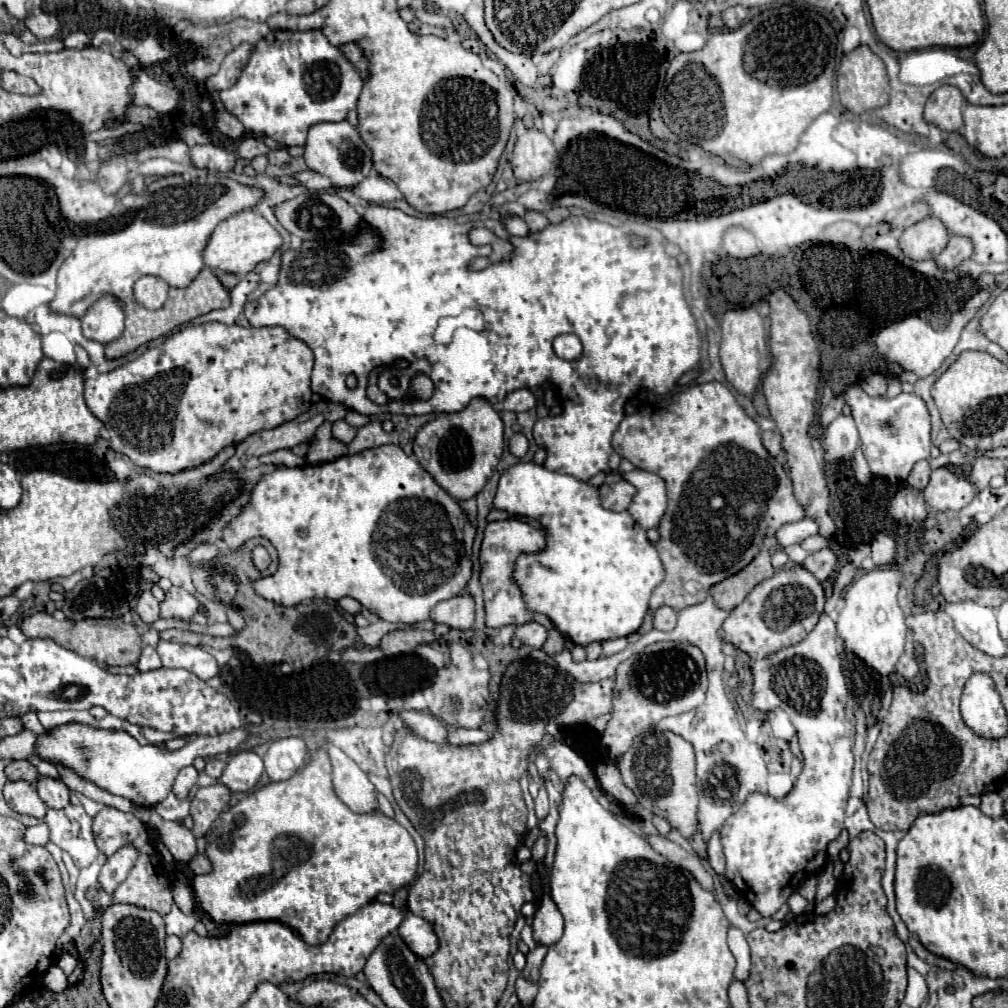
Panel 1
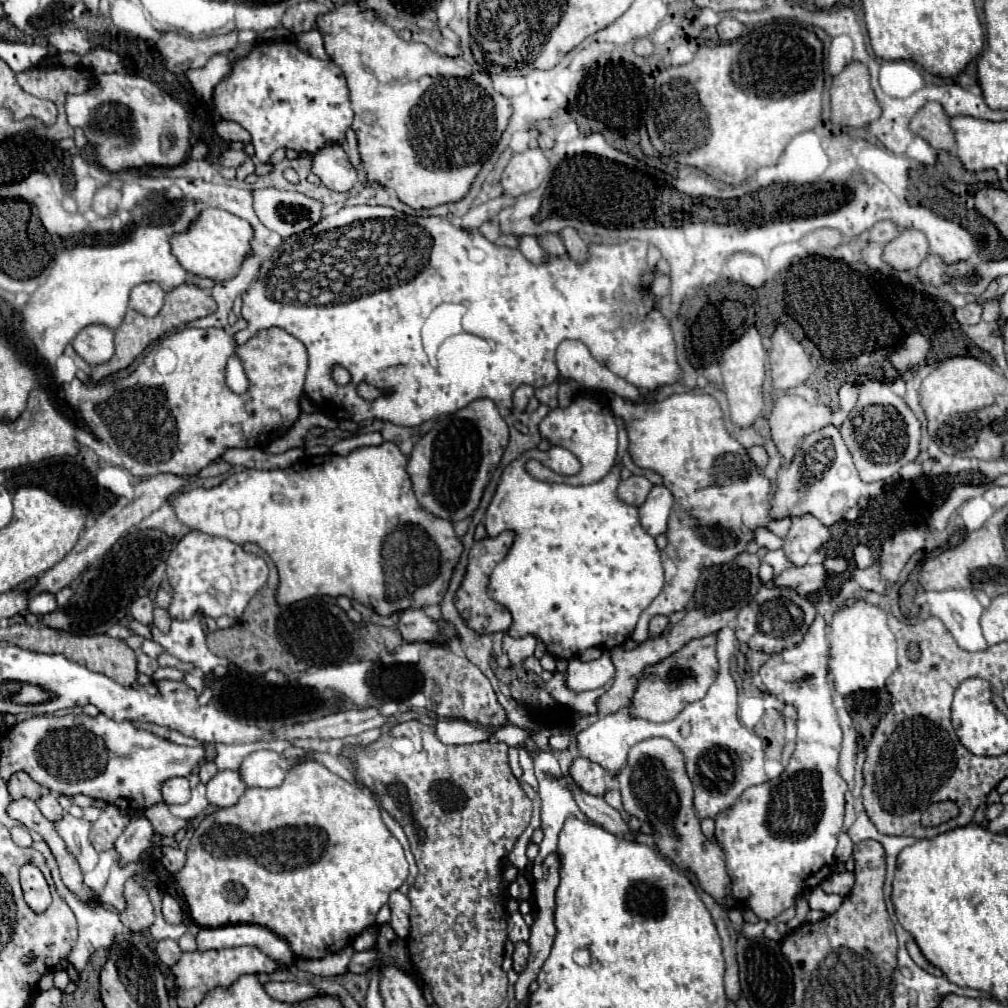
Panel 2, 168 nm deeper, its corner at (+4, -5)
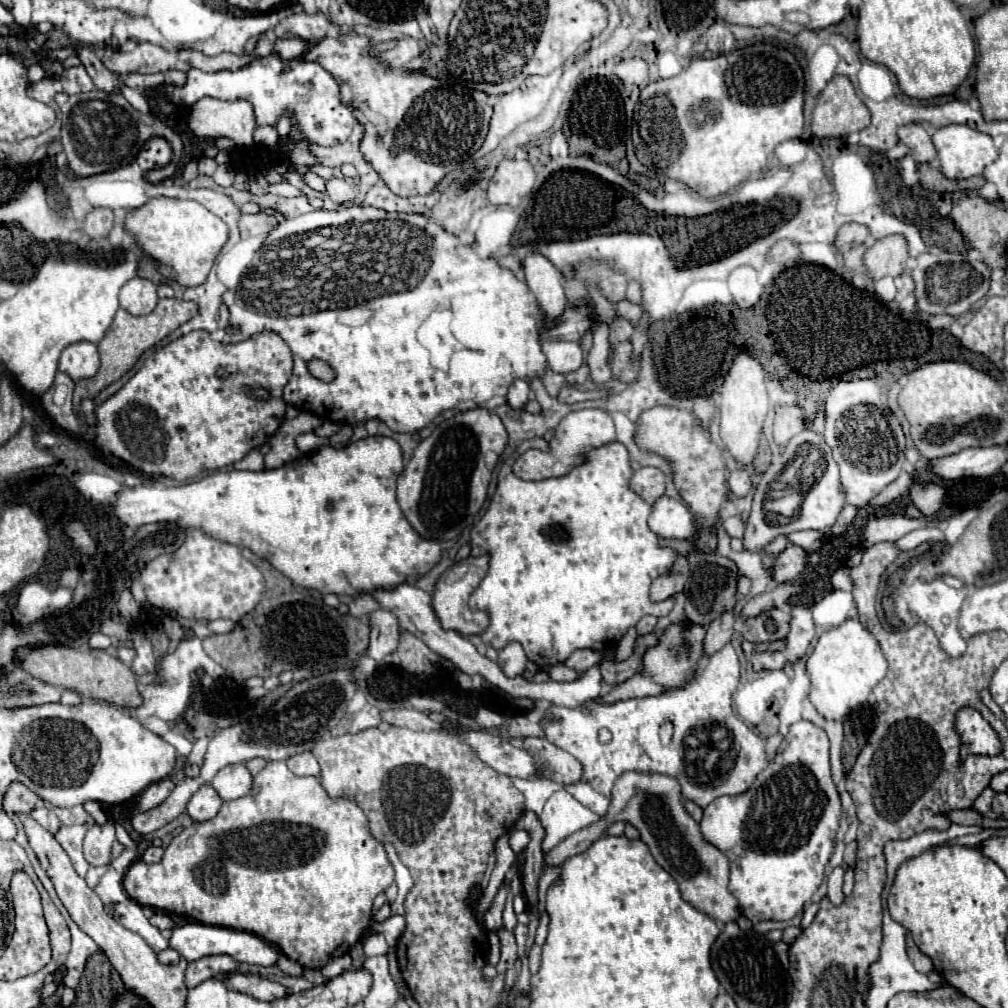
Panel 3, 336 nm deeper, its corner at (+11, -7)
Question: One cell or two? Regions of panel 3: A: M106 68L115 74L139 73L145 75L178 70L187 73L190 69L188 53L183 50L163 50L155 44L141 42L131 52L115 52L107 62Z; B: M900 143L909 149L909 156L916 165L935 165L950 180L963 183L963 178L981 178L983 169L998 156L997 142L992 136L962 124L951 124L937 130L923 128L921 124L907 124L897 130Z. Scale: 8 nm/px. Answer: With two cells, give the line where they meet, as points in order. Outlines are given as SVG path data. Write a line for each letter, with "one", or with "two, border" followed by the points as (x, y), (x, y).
A: one
B: two, border (929, 130), (932, 146), (936, 151), (937, 163)

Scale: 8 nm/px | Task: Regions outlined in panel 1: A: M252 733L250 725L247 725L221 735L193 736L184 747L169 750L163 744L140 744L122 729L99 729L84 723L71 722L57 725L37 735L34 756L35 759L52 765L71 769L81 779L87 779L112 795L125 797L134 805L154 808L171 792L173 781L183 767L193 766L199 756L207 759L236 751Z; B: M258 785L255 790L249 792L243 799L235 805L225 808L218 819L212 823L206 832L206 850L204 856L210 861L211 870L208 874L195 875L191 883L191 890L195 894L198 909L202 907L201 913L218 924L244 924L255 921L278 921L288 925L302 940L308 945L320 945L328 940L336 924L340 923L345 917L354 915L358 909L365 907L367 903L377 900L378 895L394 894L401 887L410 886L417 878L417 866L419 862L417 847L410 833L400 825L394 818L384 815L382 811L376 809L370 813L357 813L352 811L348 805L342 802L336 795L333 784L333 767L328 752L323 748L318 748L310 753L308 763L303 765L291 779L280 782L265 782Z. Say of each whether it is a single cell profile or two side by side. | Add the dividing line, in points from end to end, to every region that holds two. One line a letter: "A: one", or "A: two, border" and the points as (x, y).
A: one
B: one

